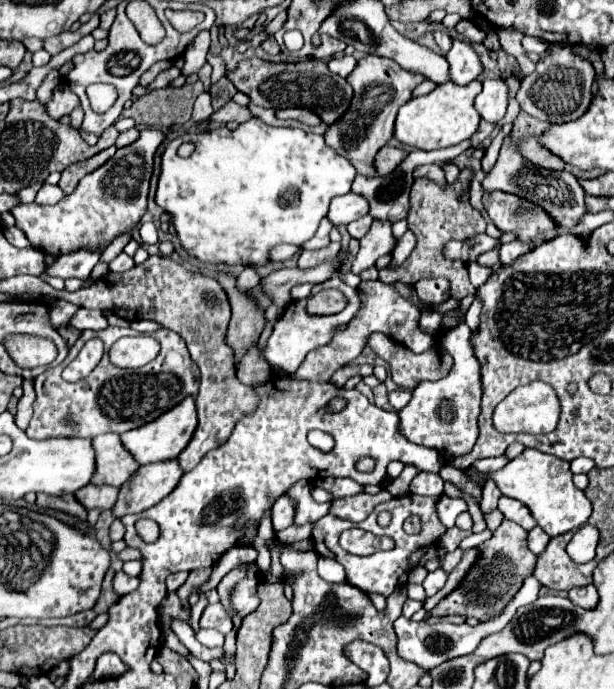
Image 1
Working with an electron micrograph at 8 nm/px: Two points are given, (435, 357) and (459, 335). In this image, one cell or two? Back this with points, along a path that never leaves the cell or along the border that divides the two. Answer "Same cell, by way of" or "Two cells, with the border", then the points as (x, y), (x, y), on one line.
Two cells, with the border (412, 391), (424, 380), (436, 381), (447, 376), (452, 367), (452, 356), (440, 346), (437, 339)

